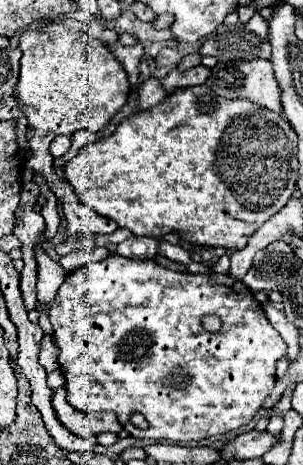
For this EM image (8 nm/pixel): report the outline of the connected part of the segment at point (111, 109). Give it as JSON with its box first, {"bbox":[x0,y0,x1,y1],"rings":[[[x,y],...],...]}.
{"bbox":[16,19,130,233],"rings":[[[60,19],[42,23],[36,29],[26,29],[20,37],[20,51],[22,61],[16,97],[30,123],[30,157],[24,161],[26,169],[38,171],[50,185],[52,193],[56,197],[62,197],[68,233],[114,233],[116,223],[86,209],[86,205],[78,201],[72,185],[64,183],[54,173],[48,147],[58,135],[72,135],[80,129],[100,131],[126,105],[130,83],[122,63],[86,31],[86,25],[82,21],[76,19]]]}

